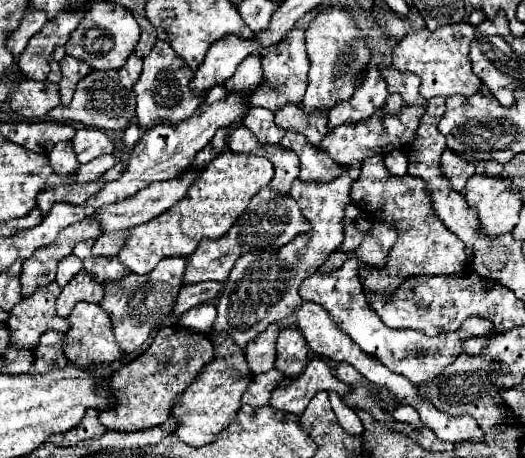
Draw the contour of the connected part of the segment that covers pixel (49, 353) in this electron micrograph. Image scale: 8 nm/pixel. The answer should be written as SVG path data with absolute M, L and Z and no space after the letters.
M47 331L41 335L39 345L33 349L33 363L31 363L31 373L45 373L47 365L51 361L59 361L61 365L65 363L65 353L63 353L63 335L55 331Z

